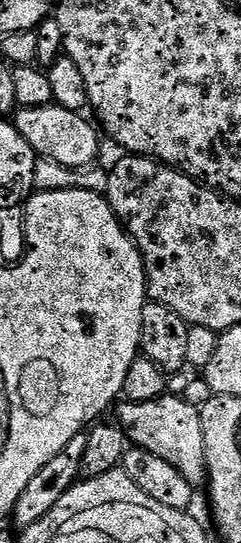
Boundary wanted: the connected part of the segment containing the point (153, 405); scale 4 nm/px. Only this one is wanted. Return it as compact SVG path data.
M164 396L148 402L120 401L113 410L114 421L127 431L132 447L153 452L153 456L161 456L161 460L169 460L169 464L173 464L173 468L177 468L191 486L206 487L207 457L200 407L187 402L183 396L171 397Z

